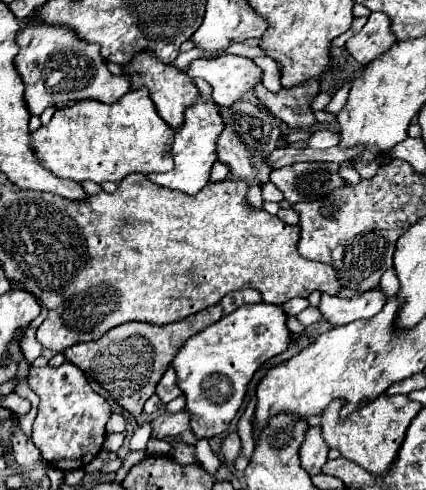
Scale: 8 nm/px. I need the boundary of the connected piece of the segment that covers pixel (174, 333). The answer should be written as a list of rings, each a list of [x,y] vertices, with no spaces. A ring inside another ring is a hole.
[[[210,306],[184,322],[174,322],[172,326],[152,326],[142,322],[126,322],[112,330],[108,330],[96,342],[82,342],[64,352],[64,356],[76,364],[80,370],[90,372],[92,378],[122,406],[130,416],[140,416],[144,402],[156,392],[156,386],[170,366],[172,358],[184,346],[184,342],[206,326],[218,322],[222,318],[222,306]]]

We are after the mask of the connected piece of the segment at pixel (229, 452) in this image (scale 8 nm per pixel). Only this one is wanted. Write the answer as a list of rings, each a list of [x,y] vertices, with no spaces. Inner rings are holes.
[[[230,432],[228,436],[224,436],[220,452],[222,452],[226,464],[234,464],[236,462],[236,458],[240,456],[240,438],[238,438],[236,432]]]

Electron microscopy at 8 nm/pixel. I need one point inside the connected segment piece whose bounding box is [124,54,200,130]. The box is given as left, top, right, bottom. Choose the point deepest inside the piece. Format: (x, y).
(172, 92)

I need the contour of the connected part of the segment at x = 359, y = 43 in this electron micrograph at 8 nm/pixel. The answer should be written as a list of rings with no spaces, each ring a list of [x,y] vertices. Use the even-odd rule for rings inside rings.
[[[372,12],[366,26],[346,42],[346,50],[360,62],[368,64],[384,54],[396,38],[390,32],[390,18],[384,12]]]

